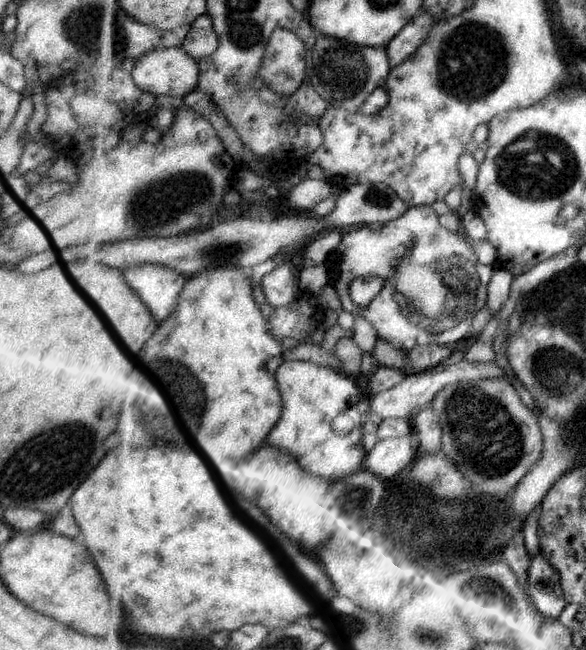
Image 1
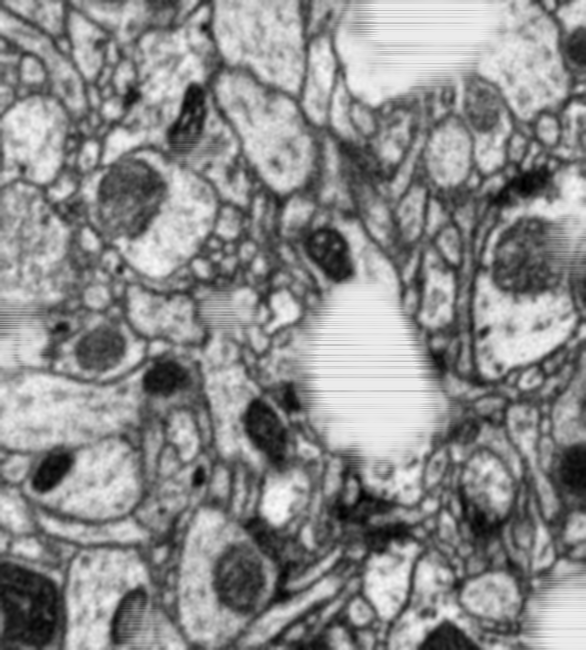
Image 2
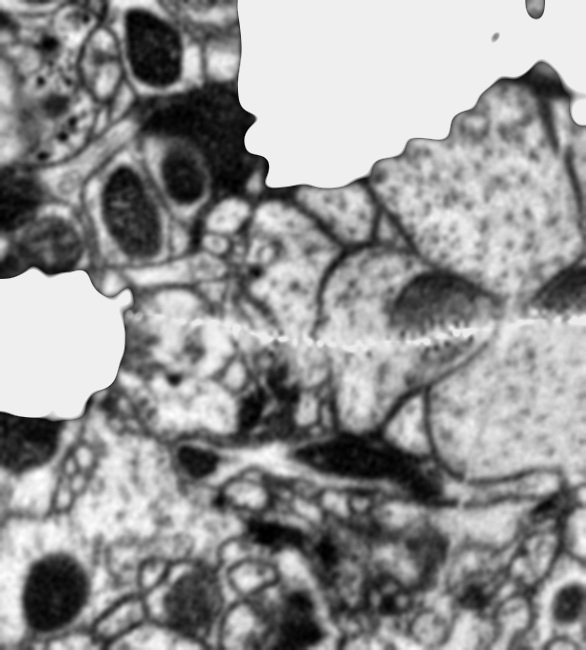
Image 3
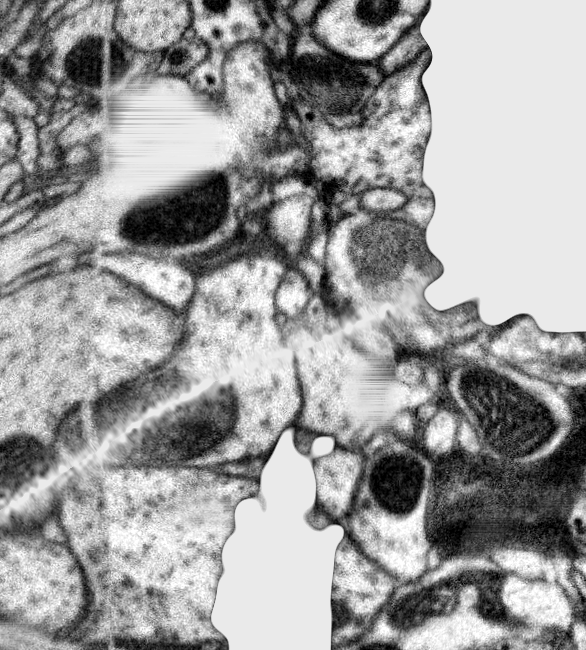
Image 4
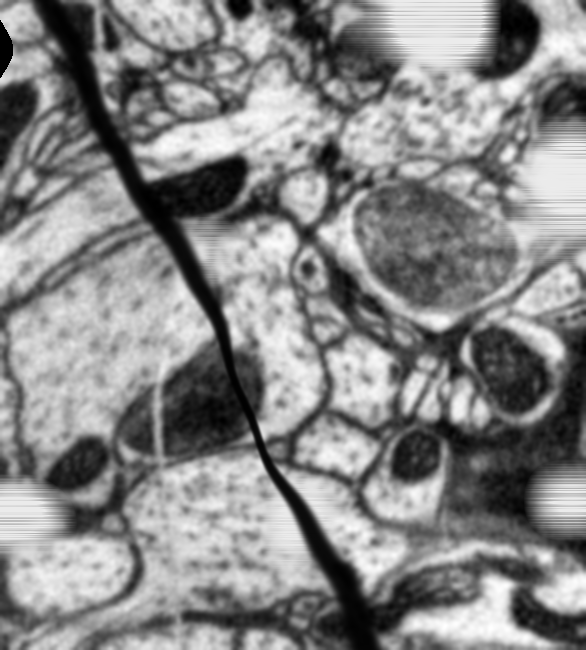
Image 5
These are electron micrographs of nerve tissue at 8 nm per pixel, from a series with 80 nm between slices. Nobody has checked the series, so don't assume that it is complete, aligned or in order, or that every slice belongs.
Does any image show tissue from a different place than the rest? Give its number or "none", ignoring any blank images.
2

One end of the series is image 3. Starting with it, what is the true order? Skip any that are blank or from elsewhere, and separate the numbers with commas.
3, 1, 4, 5

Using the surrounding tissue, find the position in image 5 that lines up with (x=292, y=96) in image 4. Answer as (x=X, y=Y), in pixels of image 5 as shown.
(x=325, y=81)

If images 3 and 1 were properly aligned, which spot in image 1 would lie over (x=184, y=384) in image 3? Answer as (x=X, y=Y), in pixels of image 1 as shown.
(x=407, y=262)

